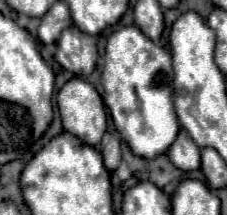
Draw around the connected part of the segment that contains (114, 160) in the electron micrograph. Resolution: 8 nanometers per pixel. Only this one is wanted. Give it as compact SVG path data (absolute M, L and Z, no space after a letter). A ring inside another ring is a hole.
M108 131L98 143L98 151L102 153L108 171L114 171L120 165L120 137L118 135Z

